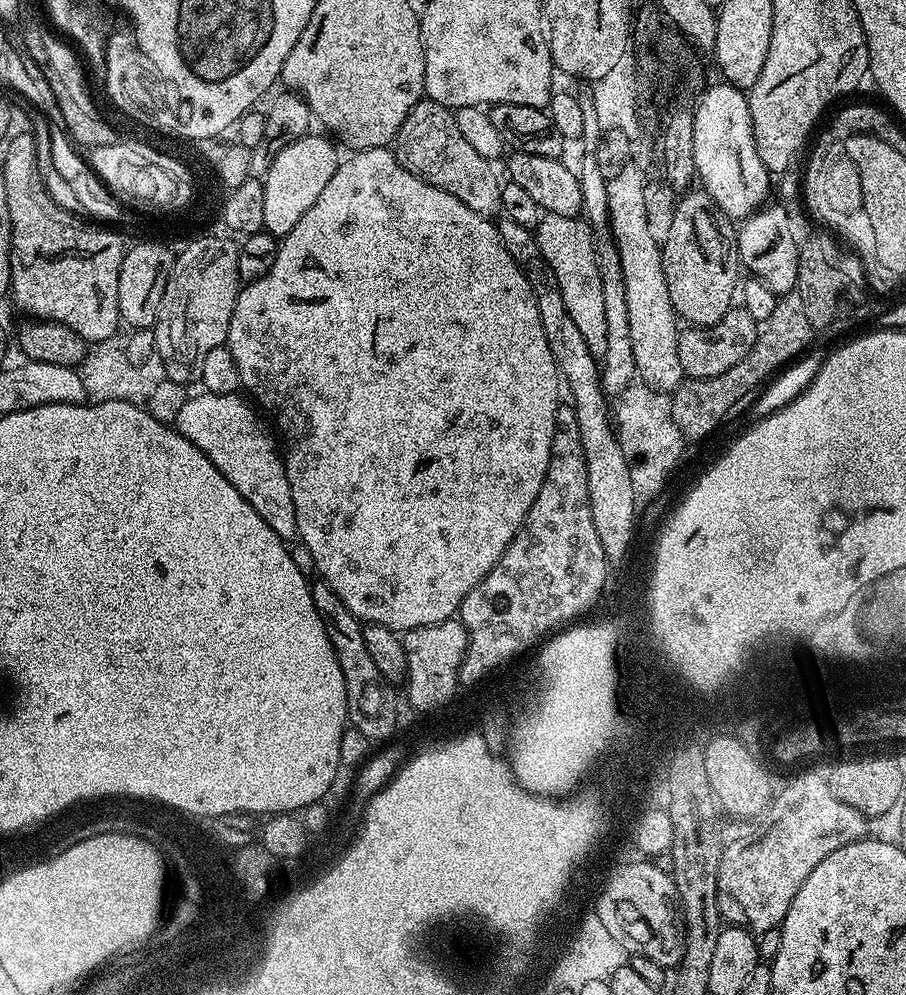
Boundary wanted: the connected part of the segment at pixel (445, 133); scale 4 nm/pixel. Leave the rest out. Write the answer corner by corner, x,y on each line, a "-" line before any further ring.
427,98
420,99
410,110
406,122
402,122
400,132
394,141
394,151
398,162
410,174
420,176
427,182
454,194
458,202
470,206
480,216
495,217
501,211
501,178
496,177
493,161
482,158
466,143
466,138
456,125
456,113
451,108

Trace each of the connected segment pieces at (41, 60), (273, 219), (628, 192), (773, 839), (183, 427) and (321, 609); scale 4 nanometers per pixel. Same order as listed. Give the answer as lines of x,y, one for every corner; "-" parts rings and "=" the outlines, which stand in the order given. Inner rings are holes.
38,18
25,22
24,47
27,57
36,62
53,97
57,110
62,112
66,131
70,138
77,144
86,148
97,148
102,145
117,143
118,132
111,126
103,115
98,115
94,106
93,97
87,87
87,79
77,53
73,52
60,40
59,35
54,36
48,29
47,23
-
46,25
46,26
45,26
-
60,38
60,39
59,39
-
33,59
33,60
32,60
=
309,134
295,140
275,156
270,170
264,177
263,229
276,235
276,238
283,238
294,228
298,220
318,200
318,196
326,188
326,183
333,177
340,156
332,146
333,141
329,137
326,138
=
629,162
617,177
607,181
609,218
612,236
621,258
630,314
630,334
634,346
639,379
656,392
671,394
685,379
682,362
678,362
678,315
666,290
662,274
661,245
658,236
648,229
648,180
635,163
=
804,772
794,777
781,792
779,789
773,795
762,823
764,825
757,836
744,836
741,840
732,841
729,839
725,843
717,878
717,902
721,916
729,925
745,928
753,934
779,928
786,918
786,910
790,910
790,902
794,902
794,894
802,890
802,882
810,878
814,866
834,854
834,850
852,844
855,840
865,839
869,835
870,820
852,806
846,806
846,802
834,798
834,790
823,775
=
205,390
200,394
189,395
186,406
182,406
176,419
176,431
190,438
190,442
194,442
194,446
198,446
198,450
202,450
202,454
206,454
206,458
222,470
226,482
230,482
230,486
234,486
234,490
238,490
238,494
242,494
242,498
246,498
246,502
262,514
262,522
266,522
278,538
286,542
295,541
298,518
292,487
284,469
284,458
278,451
278,444
260,425
257,409
240,394
218,394
=
317,579
312,584
314,606
322,618
328,631
330,642
334,646
334,654
342,666
342,674
346,678
346,702
348,703
348,723
357,728
371,742
391,741
392,735
398,732
396,712
396,692
393,685
374,666
374,658
370,658
364,641
364,630
361,621
356,619
350,610
346,610
346,602
338,598
325,580

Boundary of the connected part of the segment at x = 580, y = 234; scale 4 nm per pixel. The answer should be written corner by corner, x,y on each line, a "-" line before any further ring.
544,214
534,228
534,233
543,260
553,271
554,278
561,288
562,302
566,302
566,310
570,310
570,318
574,318
574,326
582,330
582,338
586,338
586,346
590,346
591,351
596,348
596,344
606,346
606,338
600,340
600,332
606,334
606,326
600,328
600,310
603,308
602,290
591,229
580,218

